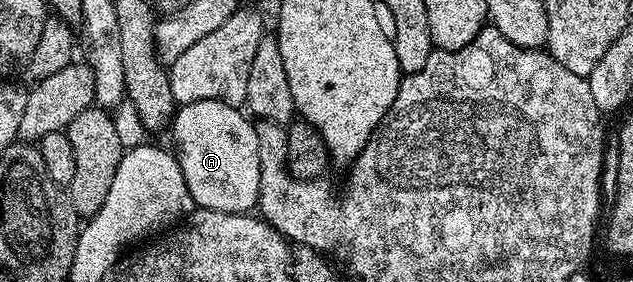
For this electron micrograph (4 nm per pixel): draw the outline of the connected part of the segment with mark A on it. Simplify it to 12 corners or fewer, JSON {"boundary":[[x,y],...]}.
{"boundary":[[223,100],[175,111],[176,155],[197,207],[249,213],[256,127]]}

